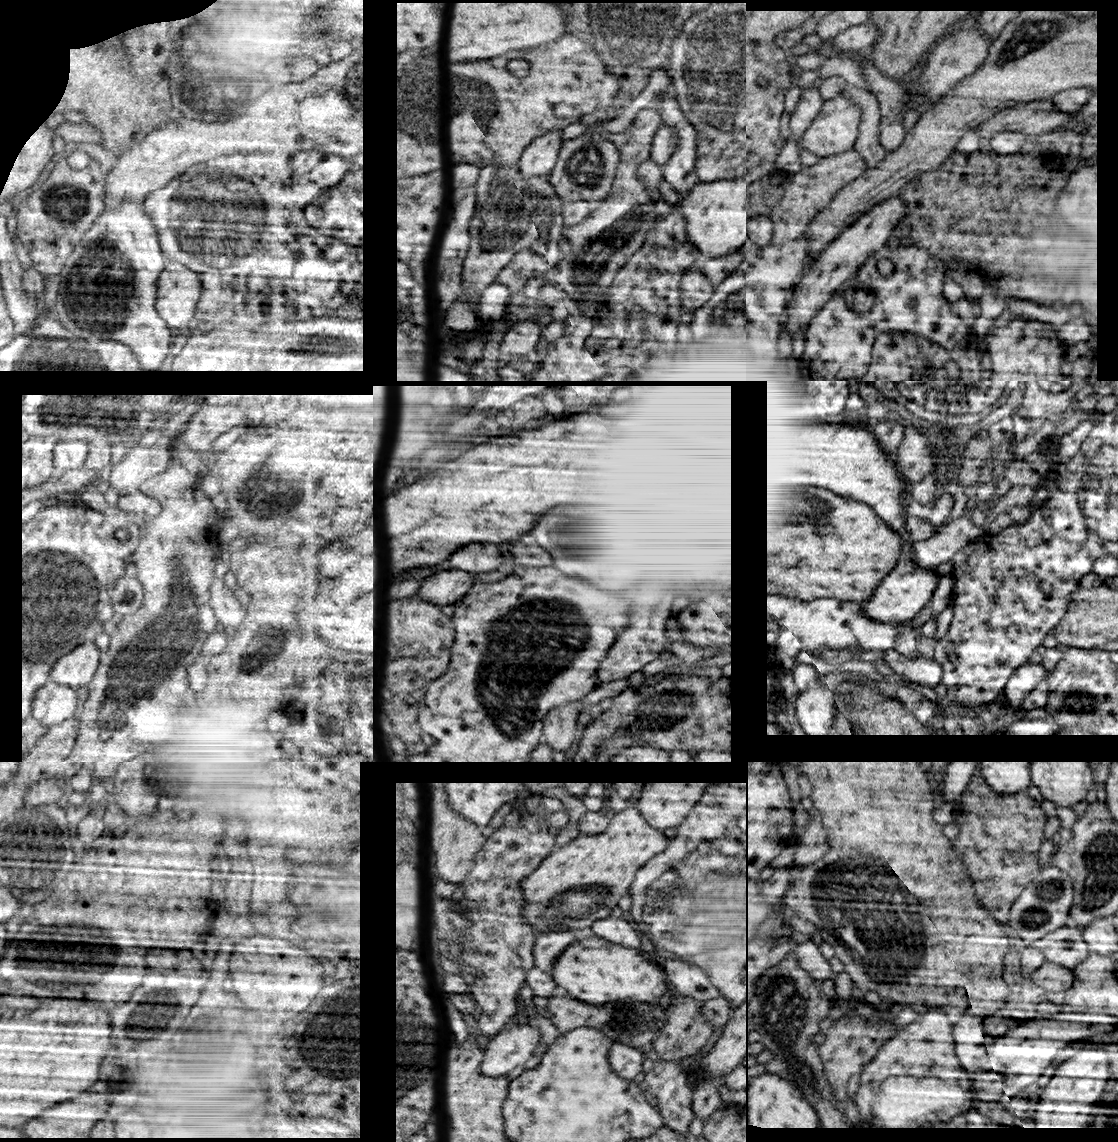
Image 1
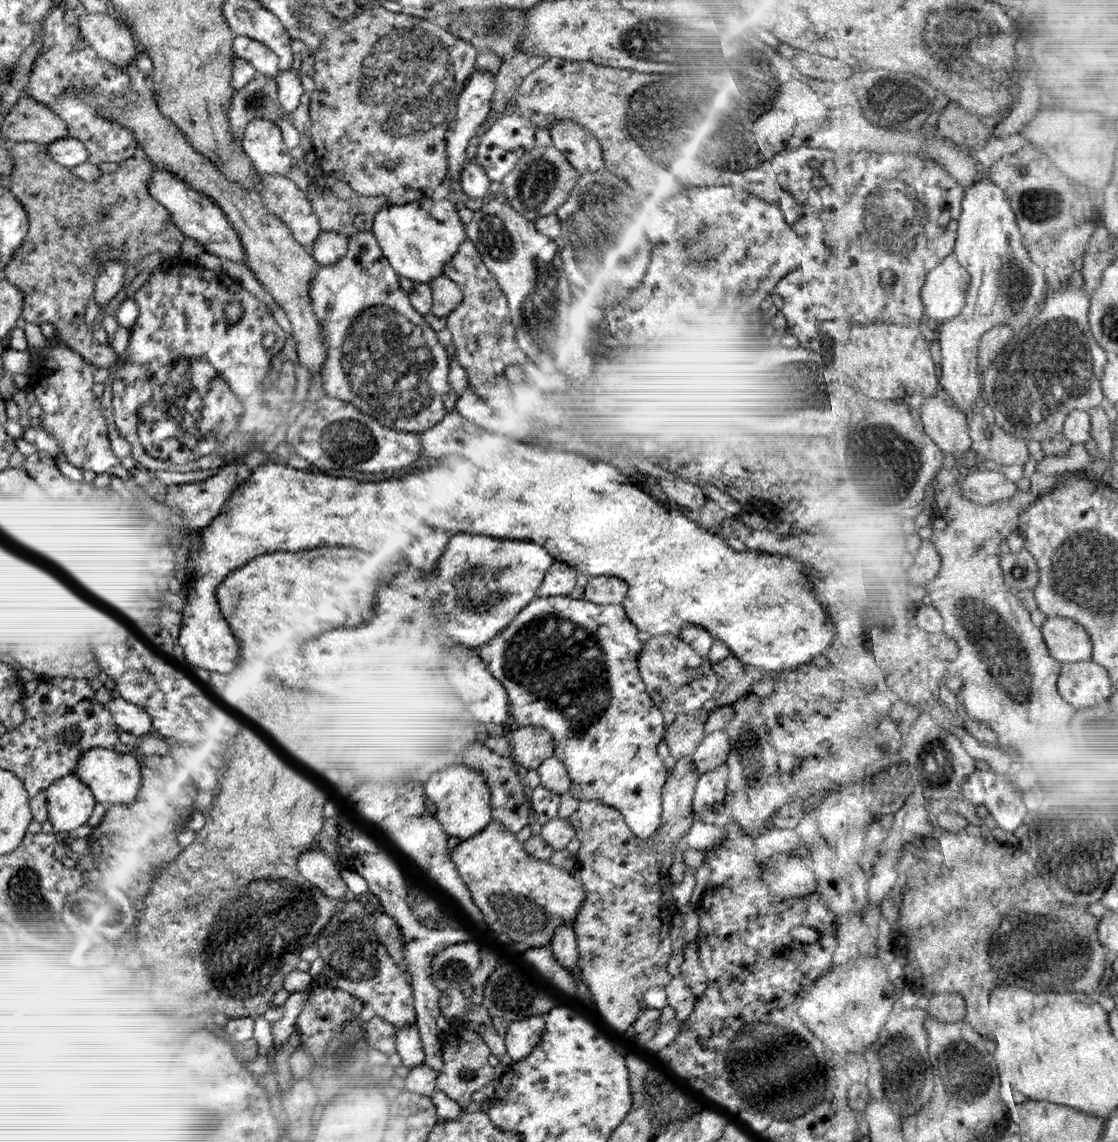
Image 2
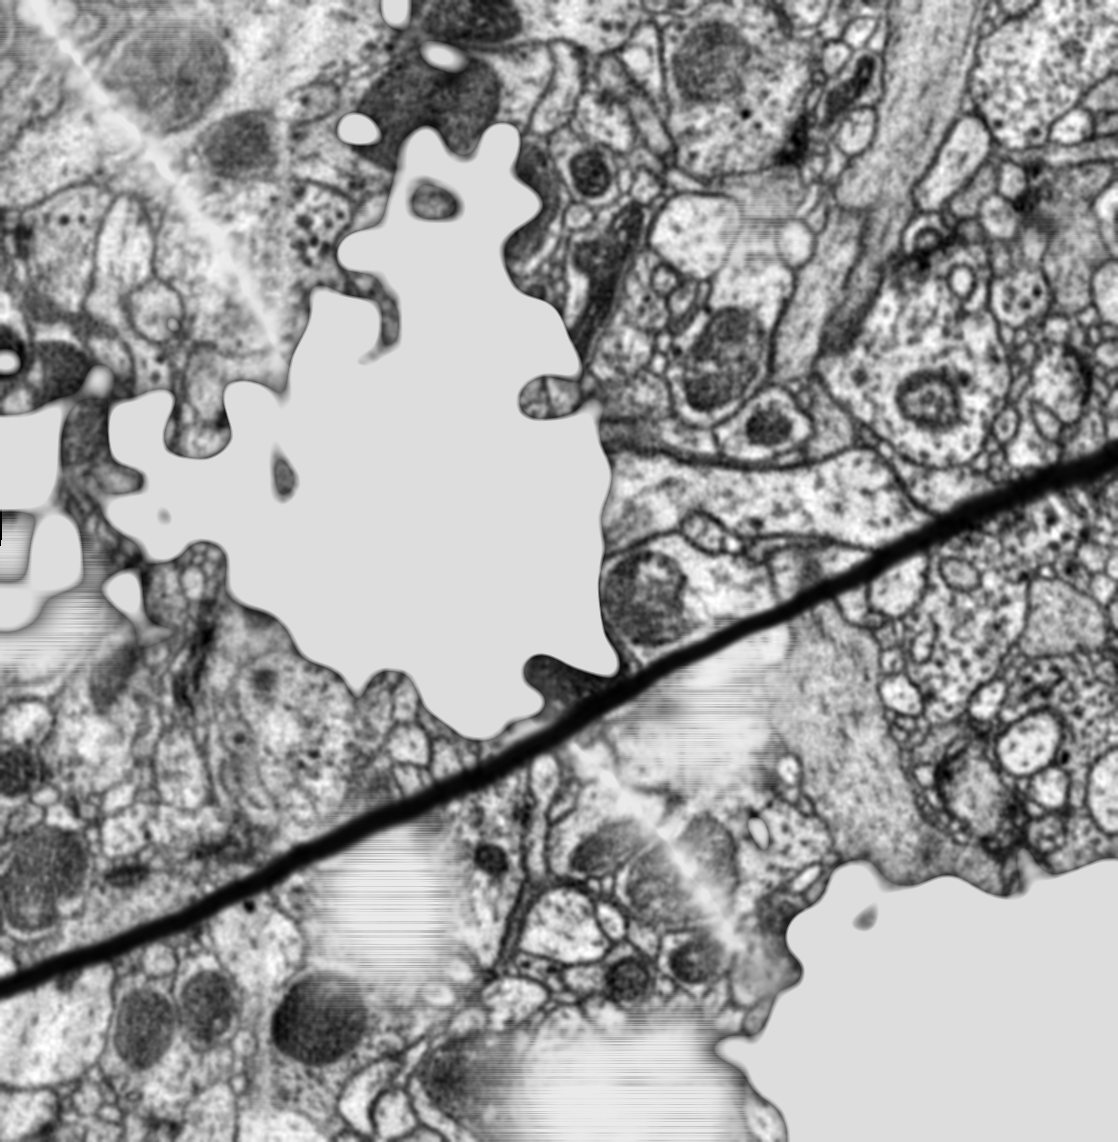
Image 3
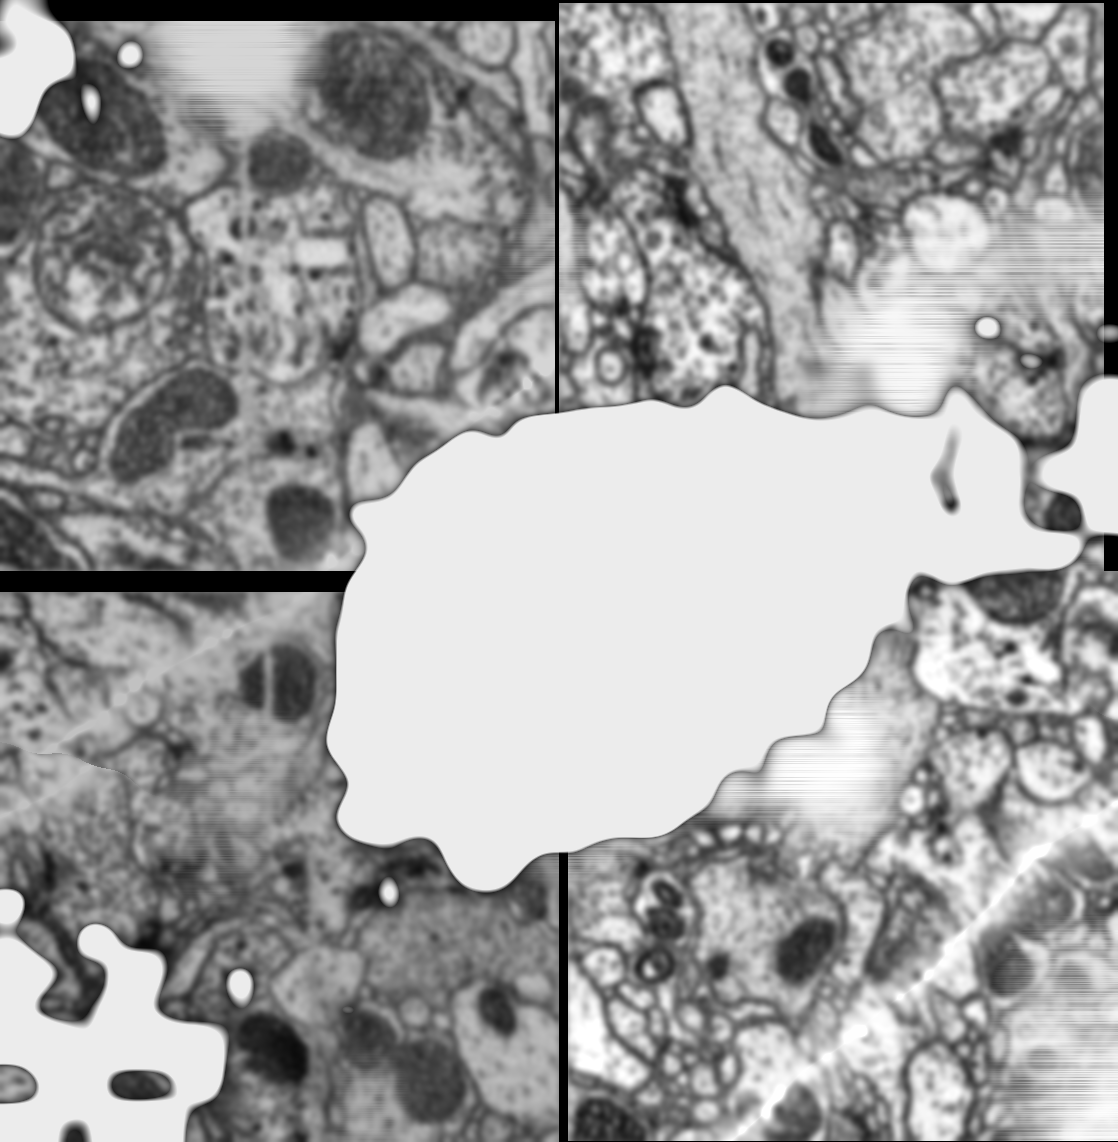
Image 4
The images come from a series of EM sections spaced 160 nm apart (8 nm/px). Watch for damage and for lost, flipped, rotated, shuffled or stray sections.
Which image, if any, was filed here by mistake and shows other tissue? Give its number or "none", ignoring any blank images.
none

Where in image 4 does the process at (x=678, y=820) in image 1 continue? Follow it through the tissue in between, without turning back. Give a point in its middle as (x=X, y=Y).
(x=1047, y=771)

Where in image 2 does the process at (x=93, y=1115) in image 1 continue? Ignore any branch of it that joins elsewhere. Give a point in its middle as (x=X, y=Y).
(x=1051, y=1131)

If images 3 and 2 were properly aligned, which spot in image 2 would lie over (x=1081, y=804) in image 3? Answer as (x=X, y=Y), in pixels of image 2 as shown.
(x=43, y=824)

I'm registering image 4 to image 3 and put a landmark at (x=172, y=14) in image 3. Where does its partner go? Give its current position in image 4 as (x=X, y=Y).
(x=356, y=26)

